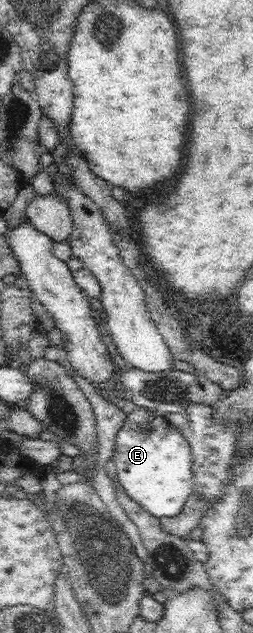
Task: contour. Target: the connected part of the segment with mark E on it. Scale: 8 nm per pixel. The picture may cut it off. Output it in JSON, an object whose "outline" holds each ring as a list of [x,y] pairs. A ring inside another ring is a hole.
{"outline":[[[136,408],[131,414],[126,413],[121,431],[117,434],[112,461],[115,463],[119,485],[128,493],[128,498],[144,507],[145,511],[160,518],[174,517],[183,511],[194,489],[191,447],[184,434],[172,426],[164,415],[155,411]]]}

